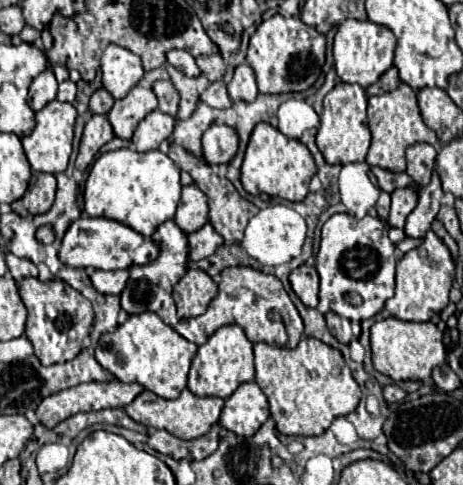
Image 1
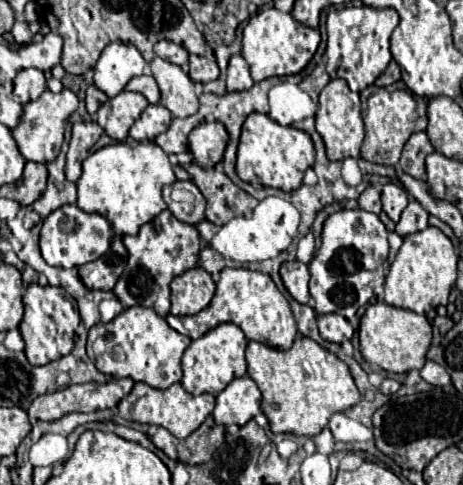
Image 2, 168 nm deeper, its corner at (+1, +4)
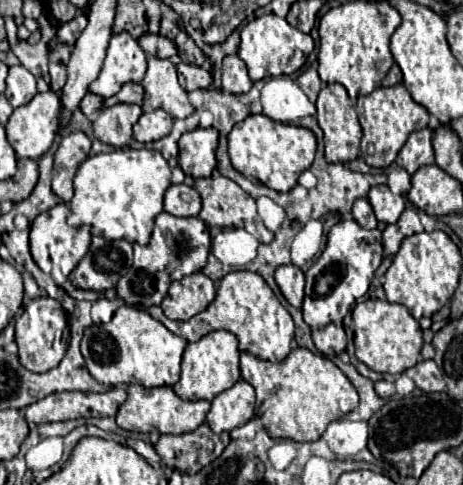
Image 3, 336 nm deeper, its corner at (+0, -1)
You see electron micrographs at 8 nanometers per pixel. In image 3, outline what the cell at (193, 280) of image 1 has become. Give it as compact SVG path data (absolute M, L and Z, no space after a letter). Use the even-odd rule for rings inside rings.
M203 272L183 276L169 286L167 296L161 302L161 310L171 320L189 320L205 310L215 298L215 284Z

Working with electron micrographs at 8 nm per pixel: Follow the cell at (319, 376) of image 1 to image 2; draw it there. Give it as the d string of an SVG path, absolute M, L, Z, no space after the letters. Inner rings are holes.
M298 337L286 351L250 341L246 361L248 375L262 391L262 413L268 417L272 433L318 435L334 413L346 411L360 401L348 365L316 341L310 341L310 337Z

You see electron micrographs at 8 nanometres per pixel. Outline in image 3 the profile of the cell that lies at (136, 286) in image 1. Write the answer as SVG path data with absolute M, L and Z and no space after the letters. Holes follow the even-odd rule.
M161 212L157 216L155 228L153 228L153 236L151 242L147 246L139 246L133 244L135 248L135 260L131 270L119 280L117 284L117 294L125 304L161 304L163 296L167 294L169 284L175 280L175 272L179 274L191 274L197 270L203 270L207 264L207 256L211 250L211 236L209 236L209 228L207 224L197 218L177 218L169 212ZM175 258L181 258L181 262L177 264Z

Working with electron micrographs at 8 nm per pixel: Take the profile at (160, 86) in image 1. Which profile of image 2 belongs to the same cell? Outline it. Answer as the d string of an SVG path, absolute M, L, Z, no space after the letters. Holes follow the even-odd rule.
M140 75L140 77L134 77L128 85L126 85L128 91L138 91L142 93L150 103L160 103L160 89L158 89L158 83L152 75Z

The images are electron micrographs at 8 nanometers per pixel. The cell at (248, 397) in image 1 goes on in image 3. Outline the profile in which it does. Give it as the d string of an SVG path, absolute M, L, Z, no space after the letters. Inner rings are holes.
M239 380L235 386L231 386L229 390L221 392L219 396L215 396L211 400L211 410L207 412L207 424L211 426L211 430L215 434L221 434L221 432L229 432L245 422L249 422L253 418L253 412L255 412L255 390L251 384L247 384L245 380Z

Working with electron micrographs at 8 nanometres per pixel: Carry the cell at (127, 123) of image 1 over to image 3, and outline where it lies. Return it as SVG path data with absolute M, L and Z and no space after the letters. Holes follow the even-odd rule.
M115 104L111 108L101 108L93 120L95 138L113 148L125 148L131 140L131 128L141 114L143 108L135 104Z

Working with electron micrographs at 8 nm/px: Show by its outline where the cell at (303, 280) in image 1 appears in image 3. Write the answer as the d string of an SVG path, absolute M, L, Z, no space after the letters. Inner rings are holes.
M293 264L279 266L275 270L275 282L277 282L281 294L285 296L285 300L291 306L301 308L301 304L303 304L303 286L305 286L303 272Z

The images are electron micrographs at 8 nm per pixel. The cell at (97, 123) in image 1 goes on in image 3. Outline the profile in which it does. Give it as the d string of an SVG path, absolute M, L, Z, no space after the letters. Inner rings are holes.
M73 132L61 138L55 158L53 158L53 180L51 190L59 196L65 204L73 196L73 178L81 162L89 156L91 140L83 132Z

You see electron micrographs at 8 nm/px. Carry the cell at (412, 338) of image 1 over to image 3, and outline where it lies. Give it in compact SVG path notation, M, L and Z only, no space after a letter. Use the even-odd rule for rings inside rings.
M369 298L357 302L353 308L353 342L355 356L375 372L399 374L415 366L421 360L423 336L417 320L401 304L391 304L387 300Z

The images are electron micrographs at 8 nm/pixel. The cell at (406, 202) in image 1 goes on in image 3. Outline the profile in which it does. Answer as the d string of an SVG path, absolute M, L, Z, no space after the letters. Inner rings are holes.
M371 186L369 194L367 194L367 200L377 216L379 222L385 222L385 224L393 224L401 212L405 210L405 198L399 196L399 194L393 194L389 190L389 186Z

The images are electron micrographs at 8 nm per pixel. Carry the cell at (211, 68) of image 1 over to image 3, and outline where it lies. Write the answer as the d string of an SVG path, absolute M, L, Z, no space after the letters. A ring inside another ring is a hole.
M179 62L177 64L177 74L179 74L179 84L187 92L199 90L199 88L209 88L211 82L213 82L211 72L207 68L203 68L203 66L191 66L191 64Z

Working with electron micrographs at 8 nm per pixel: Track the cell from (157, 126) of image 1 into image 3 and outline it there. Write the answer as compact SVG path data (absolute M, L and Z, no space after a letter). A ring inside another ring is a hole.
M159 108L149 110L149 112L143 112L137 124L133 126L133 138L141 144L155 142L167 136L171 132L171 126L173 126L173 118L165 110L159 110Z

